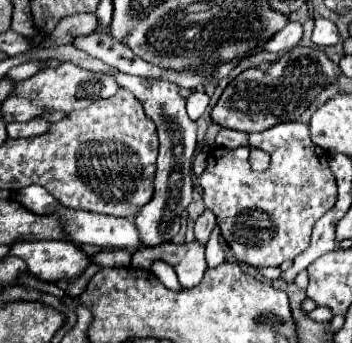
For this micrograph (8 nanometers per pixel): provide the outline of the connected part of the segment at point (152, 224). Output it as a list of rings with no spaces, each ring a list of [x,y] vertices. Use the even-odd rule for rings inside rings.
[[[115,70],[117,82],[131,90],[137,100],[141,100],[145,114],[155,122],[159,134],[159,158],[157,158],[157,172],[155,172],[155,192],[149,204],[145,204],[139,214],[135,216],[135,226],[139,230],[141,246],[157,246],[163,242],[171,242],[173,236],[181,228],[181,214],[191,204],[191,158],[197,146],[197,126],[187,116],[185,98],[181,96],[181,86],[173,84],[165,78],[139,78],[127,76]]]

